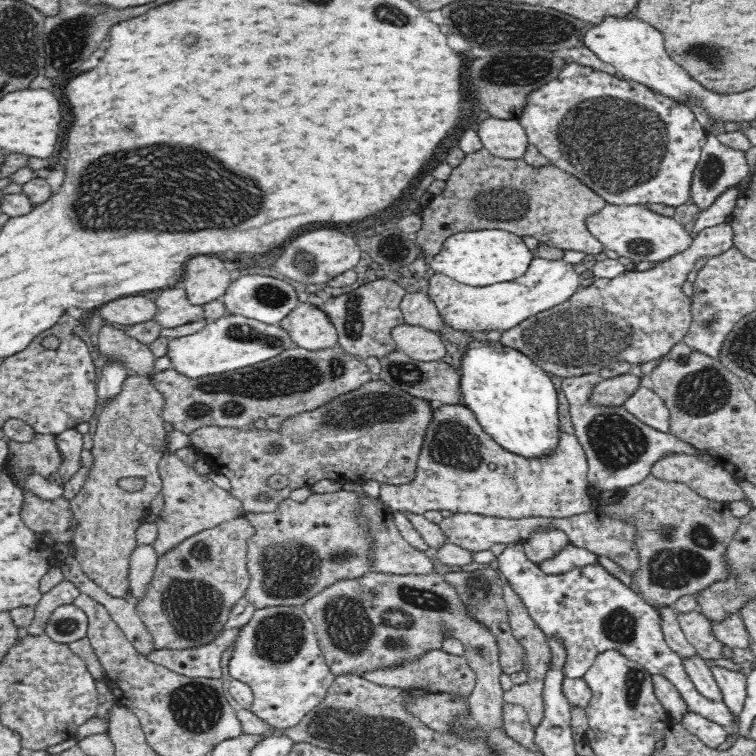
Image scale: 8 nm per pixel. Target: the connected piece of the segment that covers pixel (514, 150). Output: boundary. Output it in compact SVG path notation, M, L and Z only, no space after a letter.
M491 116L479 124L477 133L484 149L506 160L522 159L531 144L518 119L504 120Z

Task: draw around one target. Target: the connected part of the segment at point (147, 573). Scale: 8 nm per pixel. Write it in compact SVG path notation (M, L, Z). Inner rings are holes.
M139 544L132 552L129 568L129 590L134 602L138 602L146 596L158 560L159 557L152 545Z

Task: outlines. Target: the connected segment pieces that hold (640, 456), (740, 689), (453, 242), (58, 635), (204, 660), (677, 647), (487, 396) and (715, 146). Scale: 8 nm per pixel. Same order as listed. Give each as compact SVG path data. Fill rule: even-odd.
M598 372L582 376L566 377L561 381L562 390L569 402L569 413L574 424L575 436L588 458L588 487L596 498L606 490L628 489L643 482L651 474L656 462L669 456L705 455L690 442L677 438L669 432L658 431L644 422L638 421L622 404L597 404L591 400L595 386L603 378Z
M712 666L710 670L721 688L723 703L737 718L747 696L747 676L740 671L728 670L728 668L721 668L720 666Z
M500 229L473 230L452 234L442 250L428 262L434 272L440 272L470 286L490 286L520 278L530 266L534 254L520 235Z
M74 603L59 606L48 619L45 633L56 642L68 645L87 636L87 614Z
M228 628L210 644L184 650L155 649L147 657L182 676L222 679L220 658L224 650L228 650L236 642L238 635L239 628Z
M656 604L652 607L660 613L660 626L668 646L675 650L681 658L697 654L696 649L692 646L692 643L688 642L688 638L686 638L686 634L680 626L677 617L678 611L674 609L674 606L659 606L659 604Z
M476 341L461 362L463 402L498 446L527 460L556 454L562 432L558 420L558 392L552 378L524 353L504 348L500 341Z
M714 135L707 137L706 144L702 149L700 160L694 170L690 197L694 200L698 212L706 212L716 199L729 188L738 188L740 180L748 176L749 166L746 161L745 152L733 149L720 143Z

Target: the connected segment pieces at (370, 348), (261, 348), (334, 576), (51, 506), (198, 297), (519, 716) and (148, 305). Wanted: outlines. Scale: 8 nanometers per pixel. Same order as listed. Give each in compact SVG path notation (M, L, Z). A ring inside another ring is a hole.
M376 279L353 291L323 298L319 307L336 327L336 344L342 347L344 353L360 358L360 360L368 356L377 356L380 360L398 349L391 332L395 326L400 326L405 322L400 308L404 294L405 290L398 285L397 280Z
M228 314L226 317L207 322L200 332L169 339L167 345L165 355L170 358L171 368L191 379L255 365L294 347L292 339L279 324L269 325L237 314Z
M340 490L340 492L328 493L328 494L312 494L304 502L296 502L294 500L282 501L276 510L269 513L254 513L245 512L245 517L253 524L256 529L256 534L250 538L247 548L247 569L249 570L251 581L250 586L245 592L243 601L251 602L256 609L268 608L269 606L275 607L300 607L309 598L316 596L321 590L328 588L332 583L344 579L355 579L366 574L368 571L372 571L374 566L374 550L375 549L375 538L371 535L371 528L369 528L369 518L365 514L361 514L363 510L363 500L380 501L379 498L372 498L367 496L363 491L346 491Z
M25 494L21 515L25 525L35 533L52 537L55 543L71 542L73 512L66 498L45 502L32 494Z
M196 256L186 266L182 286L193 305L203 306L213 300L220 300L234 279L235 274L226 269L222 259Z
M504 703L503 706L503 719L505 731L510 738L519 742L522 746L530 749L532 752L538 753L534 742L535 727L529 721L529 715L522 706L512 706Z
M138 295L107 302L96 311L100 312L101 318L108 320L113 325L132 326L153 319L157 313L157 306L144 295Z

